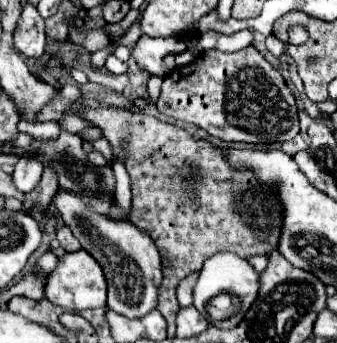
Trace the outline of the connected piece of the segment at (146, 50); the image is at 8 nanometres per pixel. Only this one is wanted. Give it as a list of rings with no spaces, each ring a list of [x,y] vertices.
[[[142,35],[136,43],[134,55],[138,65],[150,73],[150,75],[166,75],[168,71],[162,65],[162,57],[170,51],[182,53],[186,49],[186,43],[182,37],[166,37],[166,39],[152,39],[148,35]]]

